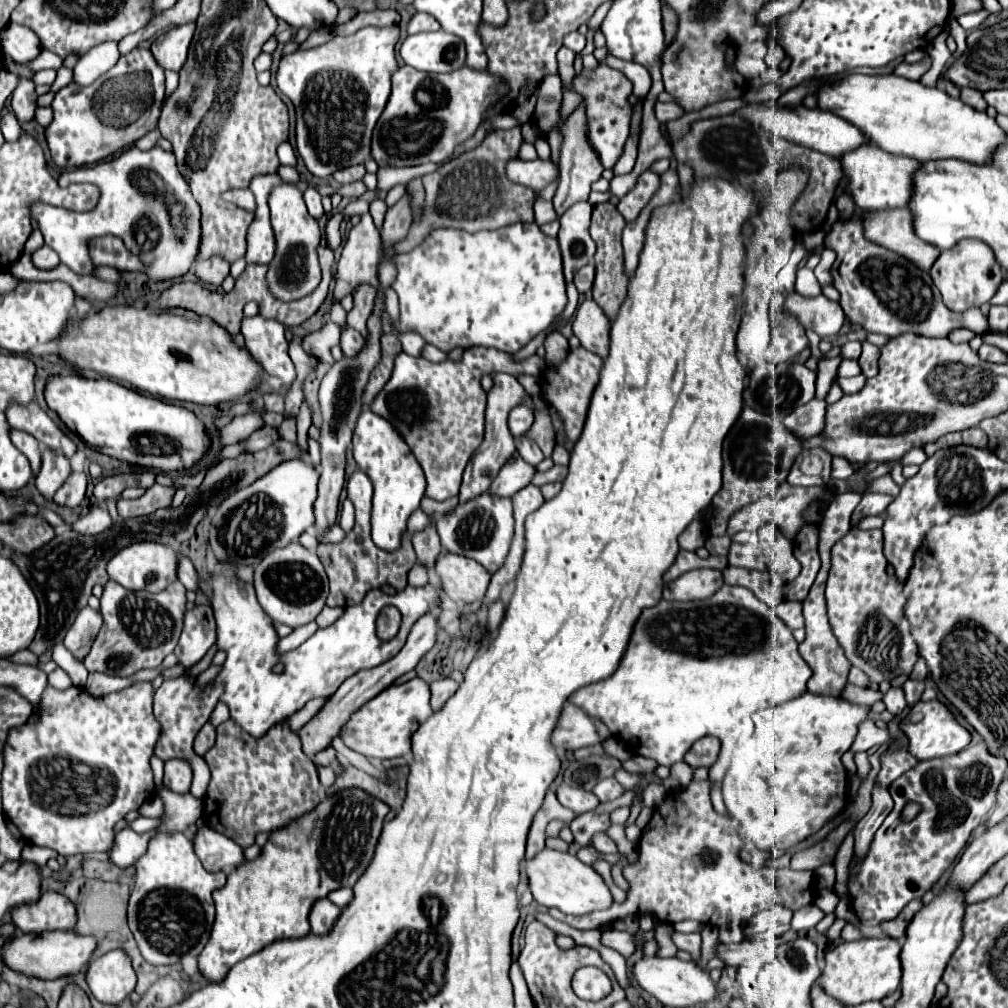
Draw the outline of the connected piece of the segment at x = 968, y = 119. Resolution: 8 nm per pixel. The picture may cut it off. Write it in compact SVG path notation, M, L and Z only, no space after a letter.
M850 74L840 82L822 86L816 98L822 110L848 120L882 150L918 158L920 162L958 158L988 164L994 152L1006 144L1006 132L986 112L974 110L936 86L928 88L896 74Z

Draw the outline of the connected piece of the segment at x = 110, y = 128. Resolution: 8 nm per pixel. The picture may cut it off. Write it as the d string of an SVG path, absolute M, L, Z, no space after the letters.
M134 48L130 54L120 56L116 66L90 86L70 82L54 96L54 120L46 128L52 160L64 168L76 168L100 162L132 146L138 138L156 128L162 102L164 70L154 62L150 50Z

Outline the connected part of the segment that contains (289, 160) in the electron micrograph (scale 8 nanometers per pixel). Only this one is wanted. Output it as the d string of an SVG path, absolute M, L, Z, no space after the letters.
M282 142L278 146L278 158L280 158L280 164L296 166L296 154L294 154L294 150L292 150L292 146L288 142Z

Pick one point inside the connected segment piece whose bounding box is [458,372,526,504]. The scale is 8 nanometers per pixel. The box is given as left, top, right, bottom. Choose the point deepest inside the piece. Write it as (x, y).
(498, 446)

